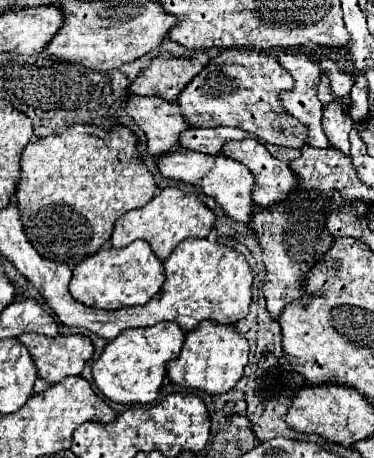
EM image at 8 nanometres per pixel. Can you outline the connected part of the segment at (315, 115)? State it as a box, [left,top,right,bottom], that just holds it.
[274,50,328,148]

